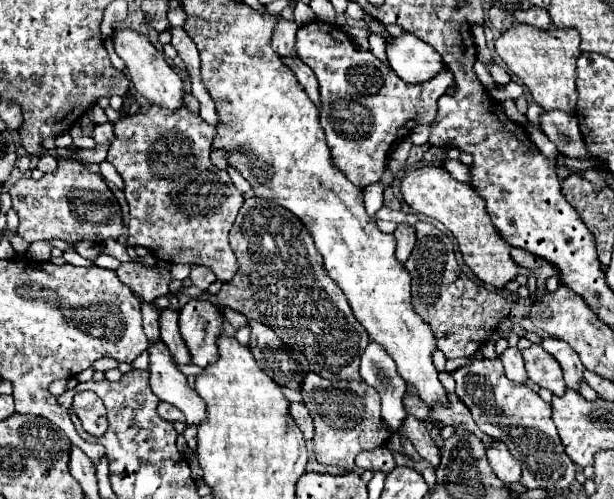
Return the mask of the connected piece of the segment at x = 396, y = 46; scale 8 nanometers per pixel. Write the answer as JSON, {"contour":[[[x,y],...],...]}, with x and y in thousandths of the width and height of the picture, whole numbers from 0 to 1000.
{"contour":[[[616,40],[599,44],[598,54],[604,66],[627,76],[630,120],[656,164],[689,168],[721,140],[721,116],[715,112],[715,104],[708,104],[699,88],[692,88],[679,72],[656,64],[647,76],[634,76],[627,72],[627,64],[619,68],[621,44]]]}

